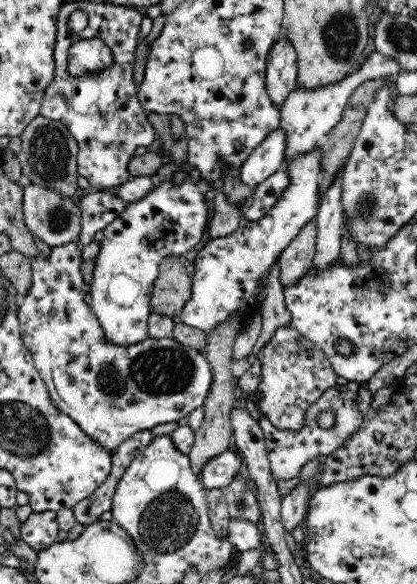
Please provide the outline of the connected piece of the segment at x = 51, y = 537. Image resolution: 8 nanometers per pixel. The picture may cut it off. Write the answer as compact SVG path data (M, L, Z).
M56 512L31 513L21 525L21 536L37 554L58 541Z

